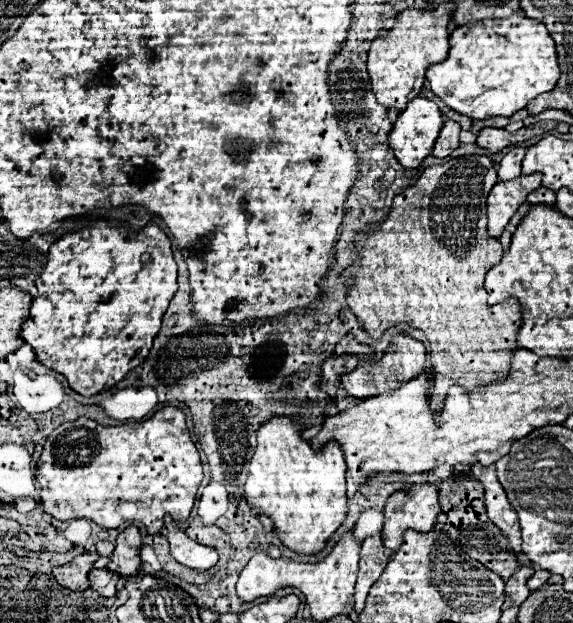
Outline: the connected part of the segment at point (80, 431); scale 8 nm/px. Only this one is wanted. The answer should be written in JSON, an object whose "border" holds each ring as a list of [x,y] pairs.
{"border":[[[174,406],[158,410],[148,420],[126,422],[120,426],[102,426],[88,418],[60,424],[48,436],[36,464],[36,480],[40,482],[40,500],[46,514],[62,522],[86,518],[102,528],[120,528],[126,522],[142,522],[150,534],[162,530],[166,514],[170,514],[174,522],[188,520],[202,478],[202,462],[188,434],[184,412]]]}

